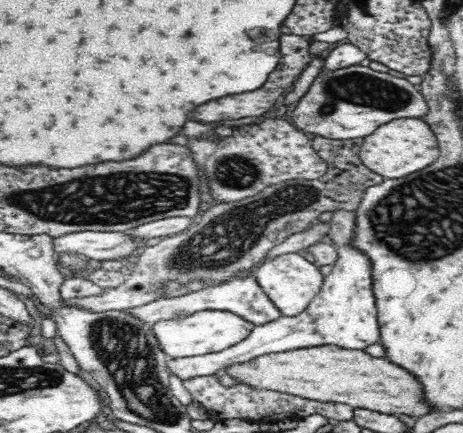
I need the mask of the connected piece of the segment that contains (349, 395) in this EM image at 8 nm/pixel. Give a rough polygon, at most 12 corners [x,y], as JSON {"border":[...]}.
{"border":[[293,349],[235,363],[237,382],[421,417],[407,369],[365,350]]}

